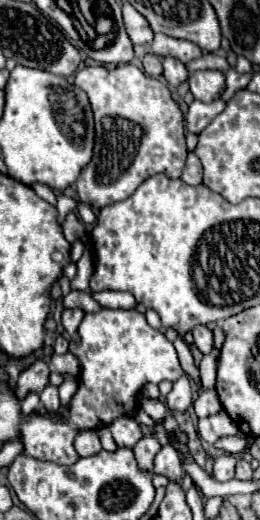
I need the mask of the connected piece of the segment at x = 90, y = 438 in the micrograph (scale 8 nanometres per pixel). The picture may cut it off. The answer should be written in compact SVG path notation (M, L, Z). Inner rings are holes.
M94 430L80 432L80 434L76 436L74 446L76 446L76 452L78 452L80 456L94 456L94 454L102 452L102 444L100 444L100 440L98 440L98 436L96 436Z

